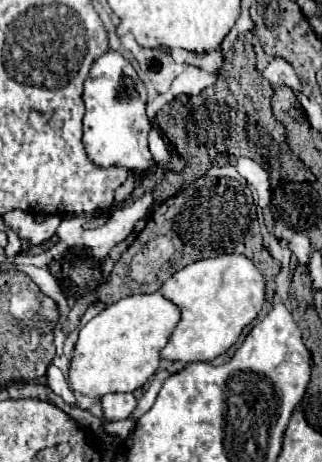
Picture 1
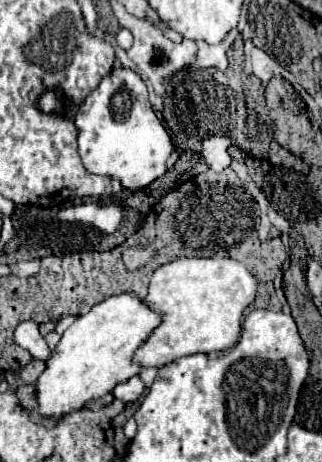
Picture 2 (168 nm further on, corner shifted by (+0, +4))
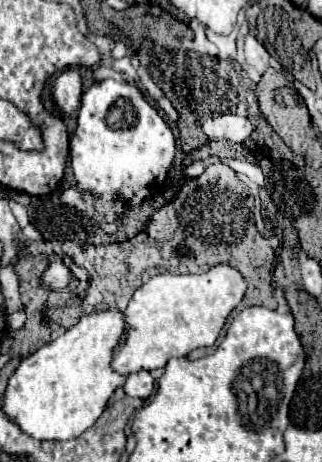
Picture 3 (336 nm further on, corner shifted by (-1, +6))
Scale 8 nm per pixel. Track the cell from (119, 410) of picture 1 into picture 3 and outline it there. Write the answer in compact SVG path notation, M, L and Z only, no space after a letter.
M138 371L138 373L130 373L126 383L124 383L124 393L130 397L140 397L146 399L150 397L154 389L154 379L150 377L148 371Z

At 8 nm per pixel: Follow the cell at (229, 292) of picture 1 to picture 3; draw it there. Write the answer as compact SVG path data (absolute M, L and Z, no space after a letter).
M228 263L212 265L204 273L196 275L176 275L176 273L162 273L150 277L140 289L134 291L128 307L126 307L126 333L124 343L120 343L114 349L114 371L128 375L136 371L152 371L160 369L168 363L172 357L184 357L190 351L198 347L212 347L216 339L220 337L220 331L226 323L226 317L240 305L244 293L246 293L246 279L238 269L234 269Z

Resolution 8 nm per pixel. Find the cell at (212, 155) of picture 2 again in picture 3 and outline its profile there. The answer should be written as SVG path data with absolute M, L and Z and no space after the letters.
M222 115L222 117L212 117L204 121L202 131L208 139L226 139L226 141L242 143L246 137L250 137L254 127L246 117Z

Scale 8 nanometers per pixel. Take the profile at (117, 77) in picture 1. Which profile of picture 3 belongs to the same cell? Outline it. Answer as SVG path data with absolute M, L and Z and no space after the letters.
M104 79L104 81L96 81L84 95L82 95L82 105L78 109L78 127L74 131L74 137L70 141L70 155L72 155L72 171L74 171L74 177L76 177L76 183L78 183L78 191L84 193L84 197L90 197L90 195L98 195L98 199L94 201L94 207L98 213L104 215L106 221L114 221L118 219L122 213L124 213L124 203L130 203L130 205L140 205L144 201L144 197L152 195L156 187L160 187L172 167L172 161L174 161L174 153L176 153L176 139L174 139L174 133L170 131L170 127L166 125L166 121L156 113L156 109L146 101L146 97L142 95L142 91L136 87L136 85L130 85L126 81L116 81L116 79Z

